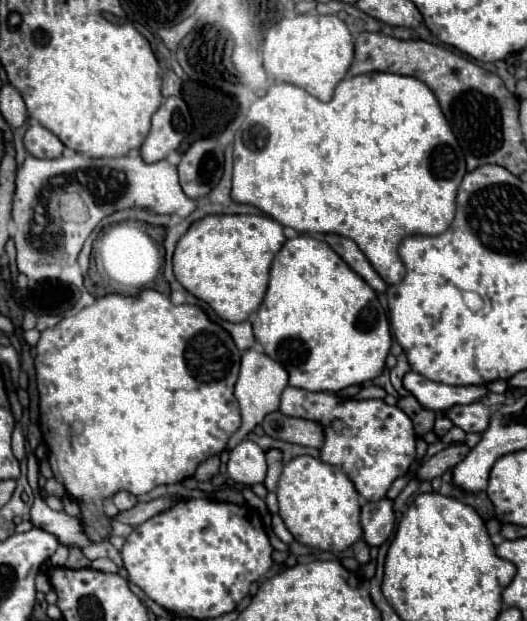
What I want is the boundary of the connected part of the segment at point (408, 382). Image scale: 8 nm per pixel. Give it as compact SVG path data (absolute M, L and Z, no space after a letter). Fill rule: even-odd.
M410 371L404 377L404 387L420 401L422 407L432 411L448 411L454 405L468 405L468 403L480 401L488 393L484 385L482 387L474 387L474 385L452 387L452 385L430 381L414 371Z

